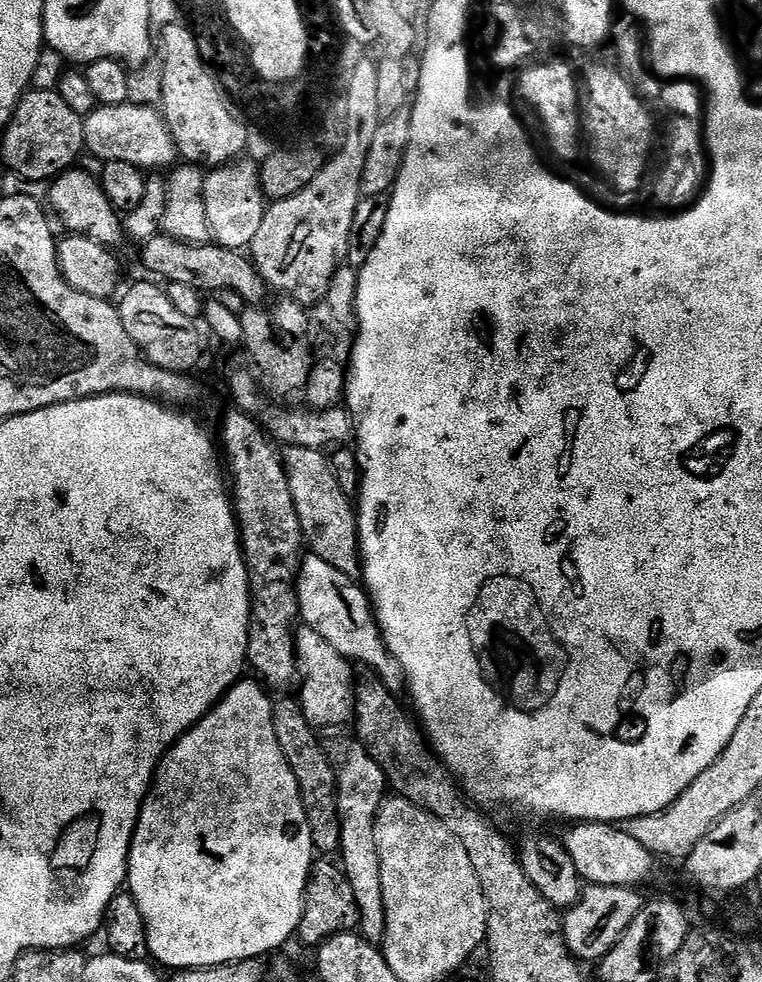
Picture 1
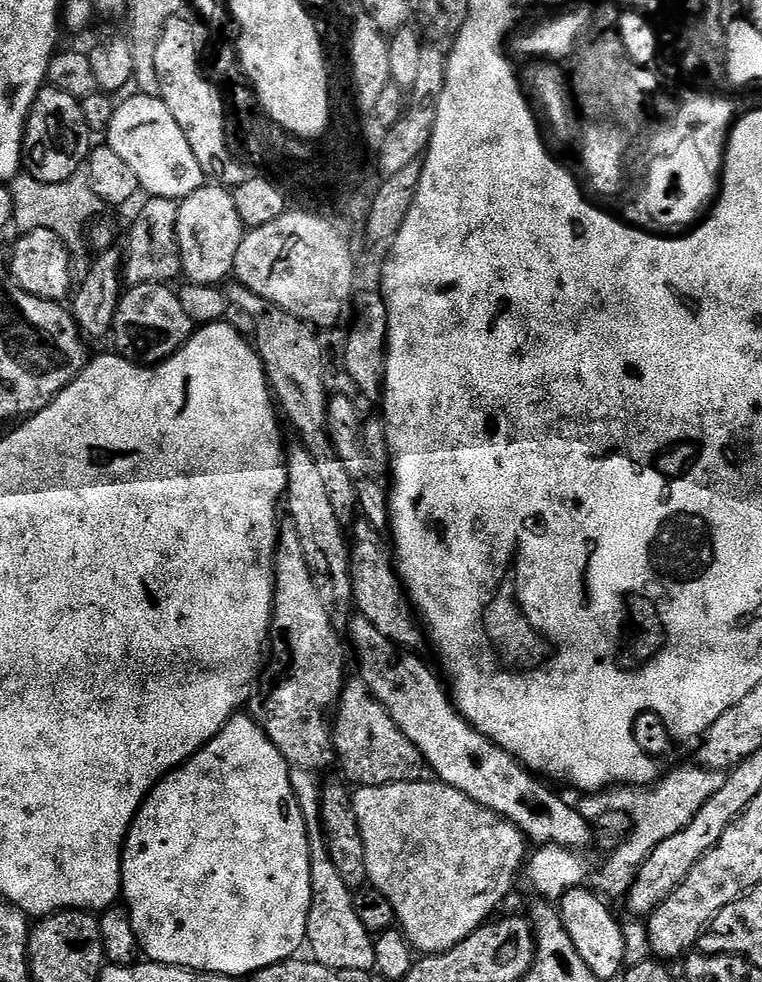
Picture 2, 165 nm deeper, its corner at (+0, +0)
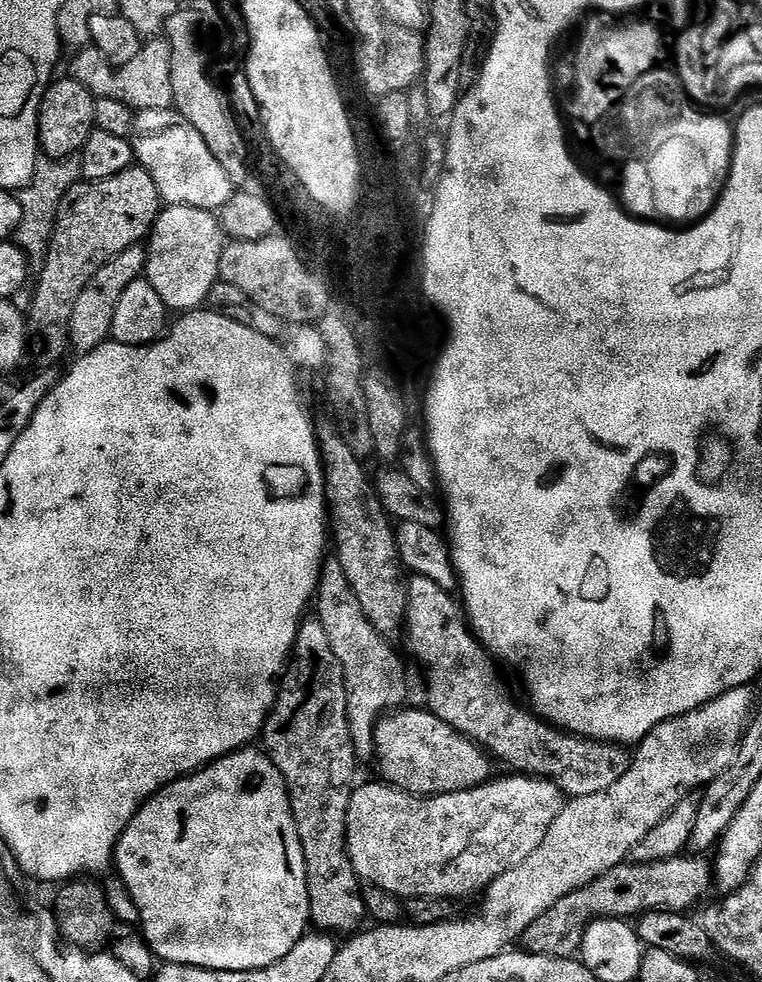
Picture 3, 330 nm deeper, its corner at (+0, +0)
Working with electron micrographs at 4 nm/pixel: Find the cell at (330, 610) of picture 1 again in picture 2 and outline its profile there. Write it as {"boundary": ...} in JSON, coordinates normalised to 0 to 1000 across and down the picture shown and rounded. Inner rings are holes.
{"boundary":[[[470,625],[463,626],[463,631],[457,635],[457,648],[461,663],[462,660],[467,663],[467,672],[472,675],[471,691],[476,692],[478,698],[488,704],[488,709],[504,720],[507,727],[517,731],[522,743],[528,743],[528,747],[533,747],[533,752],[543,756],[543,760],[551,766],[552,775],[560,781],[562,778],[567,781],[566,789],[576,797],[596,800],[596,804],[606,804],[612,813],[622,813],[622,817],[664,833],[688,850],[689,856],[698,858],[699,855],[703,862],[766,866],[766,863],[777,855],[777,843],[772,840],[776,839],[773,832],[766,831],[760,822],[751,820],[749,823],[732,808],[723,807],[718,802],[720,799],[713,793],[705,792],[664,764],[659,764],[652,758],[635,751],[626,741],[621,741],[598,722],[579,689],[576,687],[572,689],[546,669],[550,667],[545,663],[522,662],[520,656],[512,654],[512,650],[505,650],[487,633],[480,633],[480,629]]]}

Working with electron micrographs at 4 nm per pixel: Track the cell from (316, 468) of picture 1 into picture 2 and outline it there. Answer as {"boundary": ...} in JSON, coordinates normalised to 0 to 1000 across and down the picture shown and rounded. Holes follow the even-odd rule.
{"boundary":[[[475,527],[469,529],[459,538],[459,563],[462,565],[462,609],[461,614],[467,615],[466,622],[480,633],[487,633],[505,650],[512,650],[512,654],[520,656],[525,662],[551,662],[555,656],[559,656],[559,644],[549,630],[529,598],[525,584],[517,573],[517,562],[507,553],[505,547],[486,532]]]}

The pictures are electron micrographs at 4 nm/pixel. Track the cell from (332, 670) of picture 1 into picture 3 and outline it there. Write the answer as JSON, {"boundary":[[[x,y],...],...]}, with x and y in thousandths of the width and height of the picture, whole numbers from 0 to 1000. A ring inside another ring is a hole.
{"boundary":[[[531,719],[516,723],[493,737],[491,778],[499,781],[508,797],[541,811],[573,811],[617,804],[647,793],[648,774],[642,767],[568,725],[551,721]]]}

